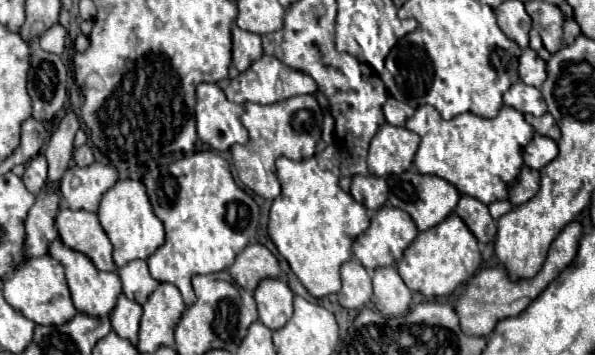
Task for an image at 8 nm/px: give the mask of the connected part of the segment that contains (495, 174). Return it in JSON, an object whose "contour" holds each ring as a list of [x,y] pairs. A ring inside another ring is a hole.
{"contour":[[[420,106],[406,122],[406,128],[420,136],[420,148],[414,158],[414,170],[418,174],[440,176],[454,184],[460,194],[472,196],[484,204],[508,200],[510,184],[518,180],[524,164],[522,150],[534,136],[534,128],[524,116],[508,106],[502,106],[496,118],[480,118],[466,112],[452,120],[442,120],[432,106]]]}

